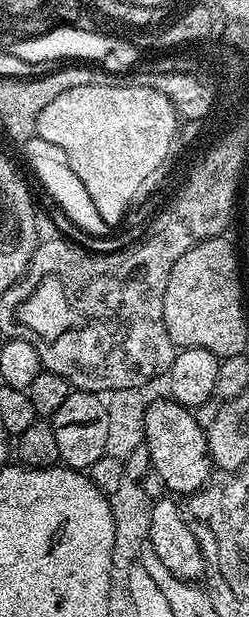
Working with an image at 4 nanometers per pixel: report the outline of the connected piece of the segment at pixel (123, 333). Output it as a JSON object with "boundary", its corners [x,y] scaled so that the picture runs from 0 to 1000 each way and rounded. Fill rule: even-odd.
{"boundary":[[[807,284],[807,290],[775,297],[775,310],[715,308],[699,314],[679,335],[635,345],[631,370],[570,394],[534,394],[490,407],[422,407],[402,413],[261,387],[153,392],[116,439],[141,442],[141,452],[221,452],[253,465],[253,475],[213,481],[213,488],[301,491],[317,514],[309,543],[269,543],[253,556],[245,549],[189,549],[141,564],[177,600],[237,605],[281,629],[378,637],[550,630],[562,621],[627,608],[675,609],[719,566],[687,553],[655,520],[671,449],[687,449],[703,423],[719,423],[751,404],[880,381],[855,355],[839,355],[839,342],[759,342],[759,348],[743,348],[743,335],[823,329],[807,316],[876,308],[863,292]],[[775,348],[791,348],[791,361],[775,361]],[[807,348],[823,348],[839,361],[807,361]],[[743,361],[759,361],[759,368],[743,368]]]}

